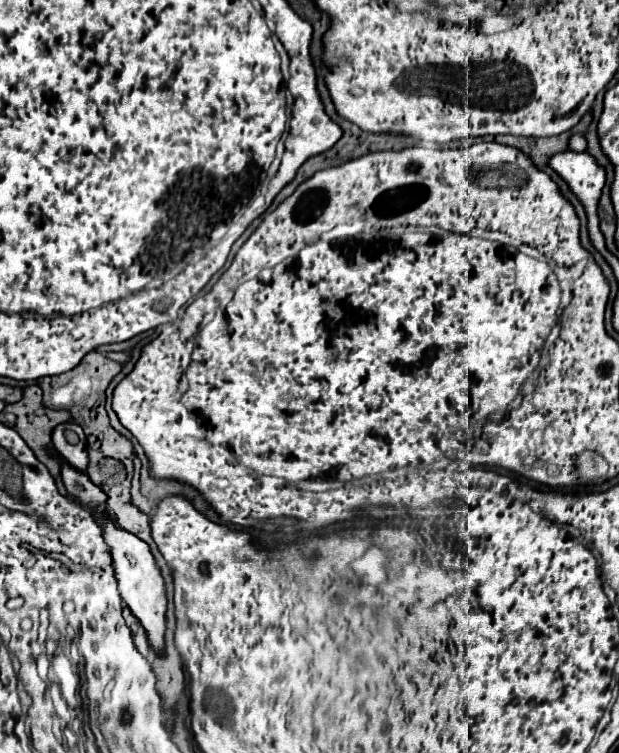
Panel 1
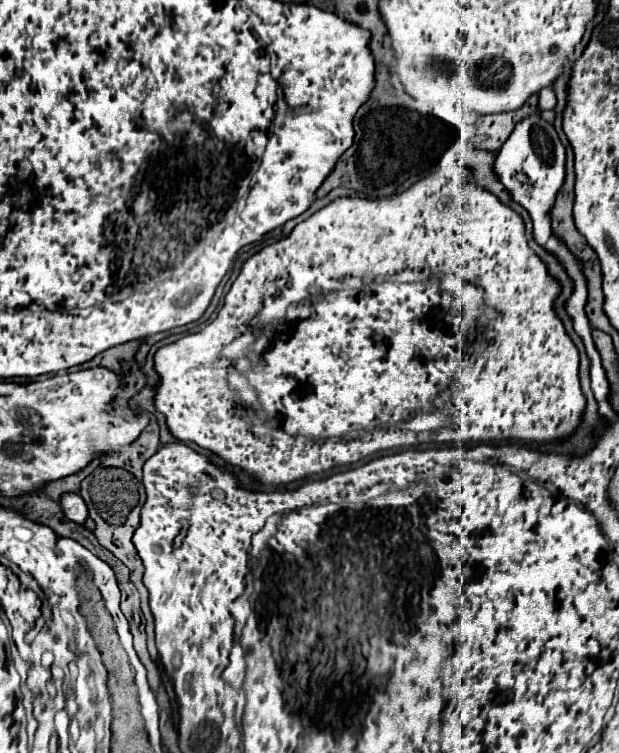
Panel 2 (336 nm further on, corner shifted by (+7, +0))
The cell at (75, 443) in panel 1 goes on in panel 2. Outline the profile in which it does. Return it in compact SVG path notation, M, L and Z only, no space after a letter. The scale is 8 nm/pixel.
M65 494L63 502L61 502L61 508L63 508L63 514L71 522L85 526L85 522L87 522L87 506L85 506L85 502L83 502L83 498L79 494Z

